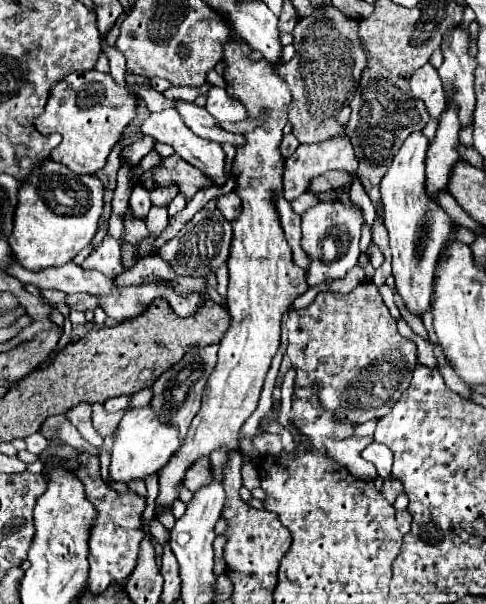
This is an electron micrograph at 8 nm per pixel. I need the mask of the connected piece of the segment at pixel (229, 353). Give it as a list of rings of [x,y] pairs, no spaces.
[[[230,30],[230,48],[224,50],[224,80],[226,80],[226,90],[230,98],[236,98],[238,102],[244,104],[248,118],[258,118],[264,114],[264,120],[256,130],[244,134],[248,142],[244,146],[236,148],[234,164],[232,164],[232,176],[236,176],[236,188],[234,192],[242,200],[242,210],[238,218],[232,220],[232,246],[230,246],[230,258],[228,258],[228,268],[230,268],[230,286],[228,286],[228,314],[230,314],[230,326],[224,332],[224,338],[220,340],[220,350],[218,350],[218,364],[212,372],[212,376],[206,382],[204,394],[202,394],[202,408],[196,414],[196,418],[190,424],[190,430],[184,438],[182,448],[174,458],[158,472],[158,484],[160,492],[156,498],[156,516],[160,508],[172,508],[172,502],[178,498],[178,486],[184,482],[184,470],[192,466],[198,458],[204,458],[212,454],[212,450],[218,450],[220,446],[228,446],[228,450],[238,448],[238,432],[242,424],[250,418],[250,414],[258,406],[258,398],[262,392],[262,384],[266,378],[266,372],[270,368],[270,362],[280,346],[280,328],[278,324],[282,322],[282,314],[288,310],[288,306],[308,290],[306,284],[306,272],[292,264],[290,256],[290,246],[284,238],[284,230],[280,226],[280,218],[276,214],[276,198],[282,196],[282,172],[284,172],[284,156],[280,154],[280,142],[284,138],[282,128],[286,124],[286,108],[288,102],[292,100],[292,94],[288,90],[288,84],[276,76],[274,66],[266,60],[252,60],[250,46],[234,32]]]

